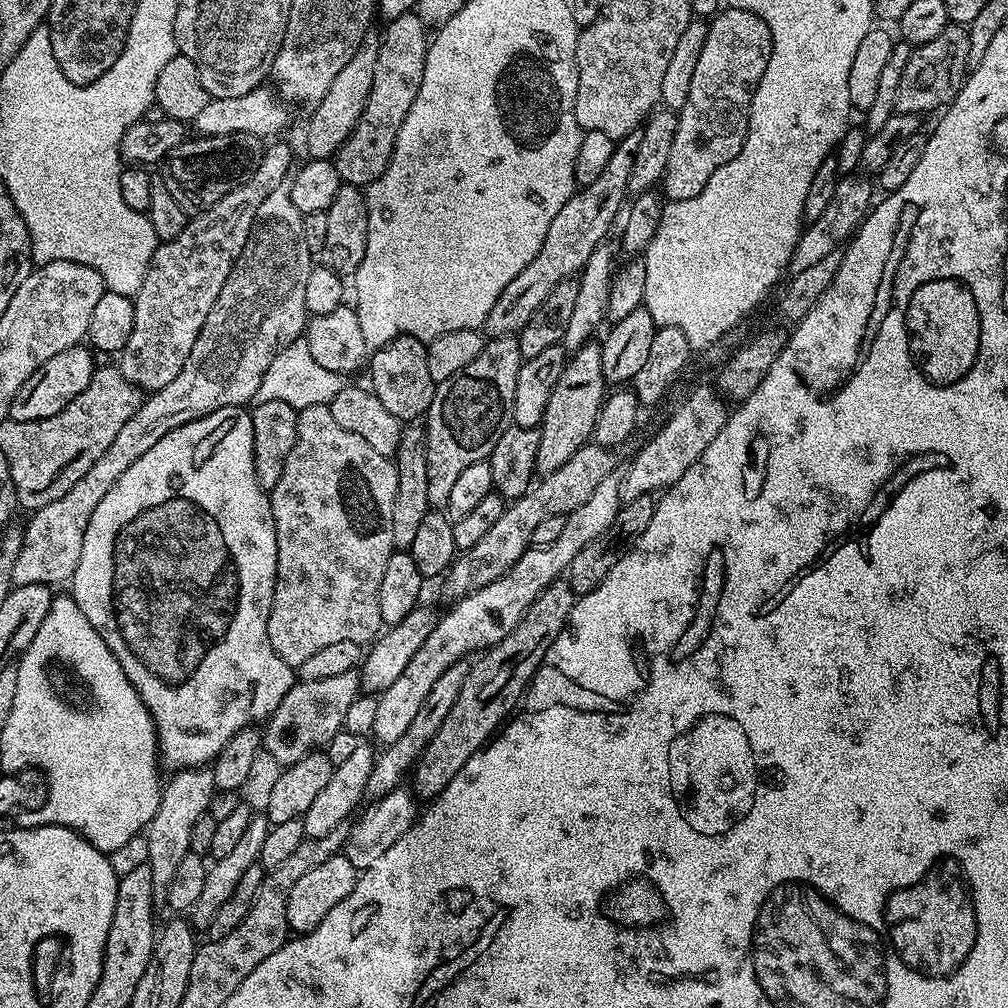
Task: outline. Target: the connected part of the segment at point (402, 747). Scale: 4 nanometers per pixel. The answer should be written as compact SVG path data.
M467 659L454 662L454 666L450 666L450 670L446 670L446 674L442 674L438 678L438 682L434 682L434 690L430 690L430 694L426 694L426 702L422 702L418 714L414 714L414 722L410 722L410 726L406 726L406 731L399 736L398 742L387 745L381 751L384 753L376 756L372 773L368 779L367 791L369 793L376 792L375 794L385 796L405 781L406 775L426 750L430 738L434 738L434 734L438 734L438 726L442 726L442 722L446 722L446 714L450 714L450 706L454 706L454 702L458 700L458 690L462 688L462 682L466 682L469 667Z

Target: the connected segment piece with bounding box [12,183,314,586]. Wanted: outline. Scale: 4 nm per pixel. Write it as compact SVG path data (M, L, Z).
M282 183L274 190L270 190L266 202L258 206L258 214L252 223L252 229L248 235L246 246L236 255L236 260L232 264L230 274L210 310L206 314L206 322L202 322L202 330L194 342L194 350L190 350L190 358L186 358L186 366L182 366L182 374L174 378L174 382L162 386L162 390L151 393L141 403L140 408L118 430L118 435L114 437L114 442L110 442L110 450L62 494L54 502L46 506L35 509L31 513L32 521L28 528L23 529L24 541L18 553L18 558L13 568L12 582L17 584L46 584L57 586L63 582L71 581L74 570L78 570L78 558L82 558L82 538L86 538L86 526L90 526L90 514L98 507L98 502L110 494L110 486L154 446L166 434L170 434L178 426L186 422L194 422L206 414L210 414L219 408L238 408L247 405L253 399L274 358L288 344L297 343L305 335L306 321L310 313L306 306L306 278L310 278L310 270L314 266L314 254L306 246L306 234L302 230L304 225L304 213L294 206L291 187L287 183Z

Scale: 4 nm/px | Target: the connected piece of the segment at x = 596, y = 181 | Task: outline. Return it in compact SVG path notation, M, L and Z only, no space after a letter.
M639 130L626 134L616 141L614 154L610 154L610 162L606 162L602 174L594 178L589 184L583 185L576 193L558 210L554 222L550 222L550 230L546 230L546 242L542 242L542 250L534 254L530 266L522 270L498 294L498 302L484 319L483 327L488 328L487 335L516 336L530 322L534 310L542 306L543 300L558 286L558 282L575 277L586 266L586 258L599 244L605 243L608 231L612 228L612 219L625 207L624 196L629 195L628 183L630 170L634 170L634 158L638 158L638 145L642 143L642 134Z

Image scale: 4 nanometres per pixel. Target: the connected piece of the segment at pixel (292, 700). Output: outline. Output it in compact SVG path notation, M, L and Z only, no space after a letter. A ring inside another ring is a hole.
M353 670L337 674L334 678L300 680L278 702L262 728L262 748L280 763L287 766L298 762L306 754L323 749L343 729L346 710L354 698L361 695L360 673Z

